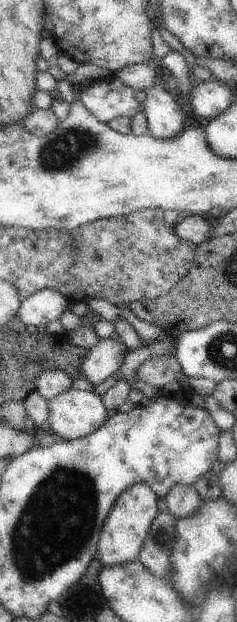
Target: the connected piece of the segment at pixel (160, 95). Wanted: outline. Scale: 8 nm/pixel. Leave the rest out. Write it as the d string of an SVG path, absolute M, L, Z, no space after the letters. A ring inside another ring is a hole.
M157 80L144 91L146 99L141 104L148 121L148 133L156 138L176 136L184 128L188 111L171 95L163 80Z

